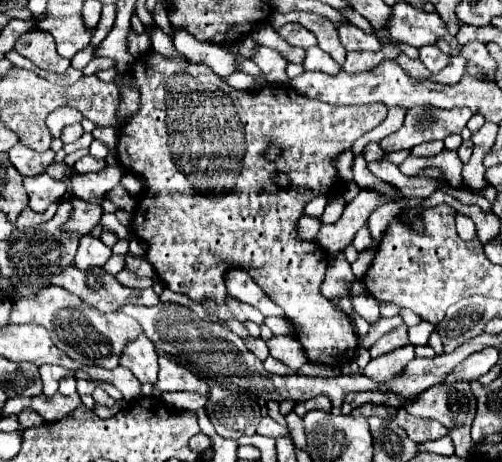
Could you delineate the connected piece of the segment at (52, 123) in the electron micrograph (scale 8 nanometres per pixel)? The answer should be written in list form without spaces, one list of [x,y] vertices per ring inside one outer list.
[[[64,105],[64,107],[58,107],[56,111],[52,111],[48,117],[46,117],[46,125],[50,130],[54,138],[60,138],[62,134],[62,127],[66,127],[68,123],[80,123],[84,117],[78,109],[70,107],[70,105]]]

